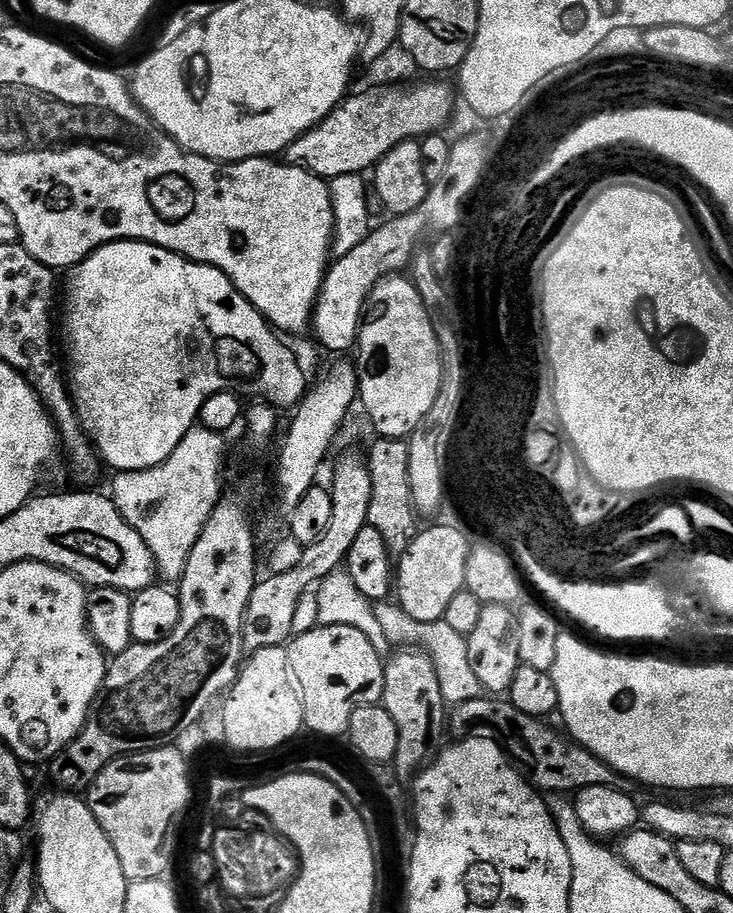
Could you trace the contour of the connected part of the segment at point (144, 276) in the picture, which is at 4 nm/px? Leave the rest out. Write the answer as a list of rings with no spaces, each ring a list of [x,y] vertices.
[[[115,240],[112,244],[103,244],[101,248],[96,252],[90,253],[82,263],[77,264],[75,268],[71,269],[67,273],[68,285],[63,285],[62,288],[62,300],[64,296],[64,348],[68,351],[68,368],[66,364],[66,383],[68,385],[68,394],[72,398],[72,405],[76,407],[76,413],[80,419],[80,424],[84,428],[84,433],[88,435],[88,439],[92,441],[92,447],[95,448],[97,456],[105,465],[108,464],[112,467],[113,473],[117,472],[137,472],[138,470],[150,470],[154,466],[158,466],[162,462],[166,462],[166,458],[170,454],[174,454],[174,450],[178,446],[178,442],[182,442],[182,438],[186,438],[186,434],[192,429],[192,427],[200,419],[200,411],[202,406],[207,400],[216,392],[227,392],[236,384],[239,380],[245,380],[248,383],[248,392],[252,395],[252,398],[267,398],[277,409],[283,410],[283,408],[289,408],[289,410],[295,409],[304,395],[310,388],[310,381],[304,377],[304,368],[296,361],[296,356],[283,344],[281,337],[277,335],[271,324],[264,319],[264,315],[253,306],[249,300],[238,291],[238,289],[230,282],[230,278],[226,278],[226,274],[222,274],[222,270],[212,268],[208,264],[195,264],[192,260],[187,260],[186,257],[180,256],[177,252],[171,252],[165,248],[159,248],[153,244],[143,244],[141,240]]]

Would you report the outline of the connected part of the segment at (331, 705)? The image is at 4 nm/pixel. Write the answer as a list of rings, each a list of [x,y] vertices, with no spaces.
[[[320,624],[308,632],[299,633],[287,645],[287,649],[292,679],[296,681],[304,703],[304,726],[309,733],[312,731],[320,736],[343,737],[350,726],[354,710],[364,704],[380,704],[383,701],[386,660],[378,654],[378,650],[374,650],[374,646],[370,646],[370,638],[366,638],[362,630],[354,630],[354,626],[345,624]]]

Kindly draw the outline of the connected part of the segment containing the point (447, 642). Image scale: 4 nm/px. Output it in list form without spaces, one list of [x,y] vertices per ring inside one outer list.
[[[390,600],[377,601],[373,608],[387,640],[394,648],[425,648],[435,663],[435,669],[438,670],[438,682],[447,705],[465,704],[467,701],[483,697],[484,687],[475,677],[474,668],[470,665],[467,637],[455,633],[444,620],[435,620],[432,623],[418,622]]]

